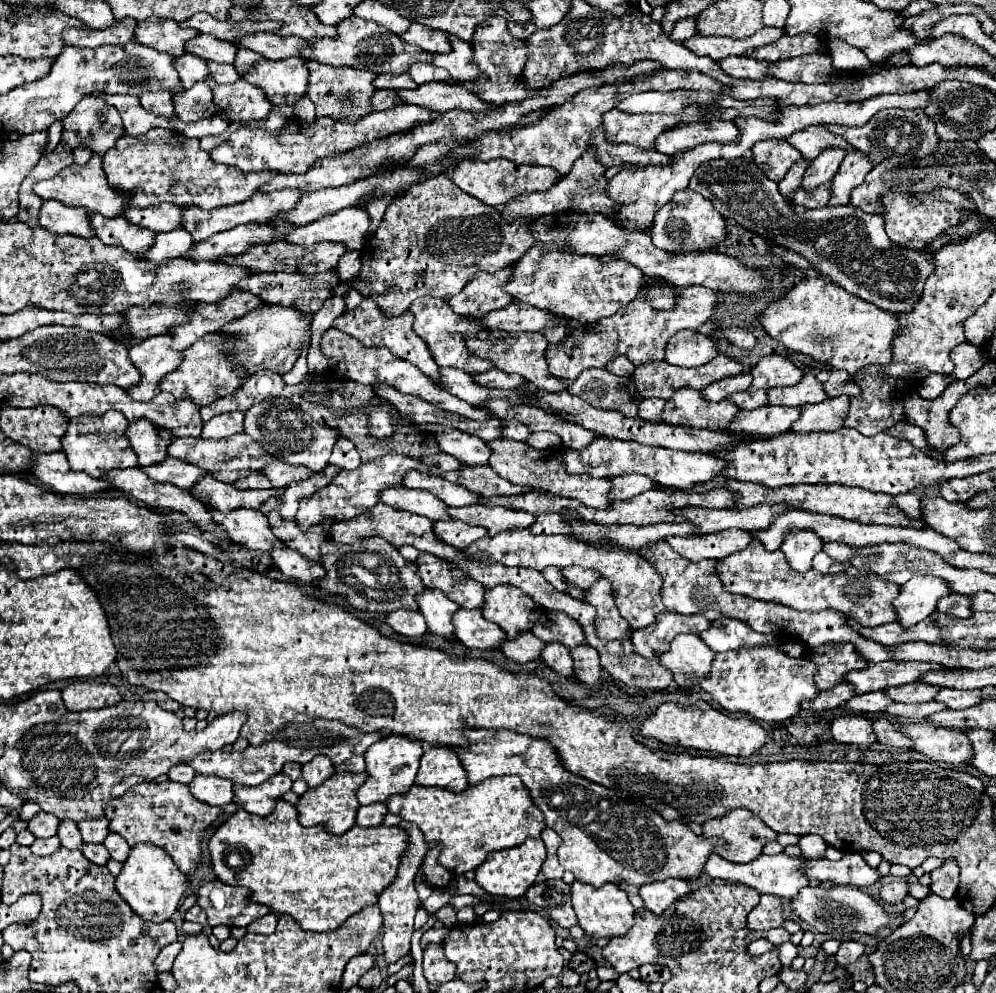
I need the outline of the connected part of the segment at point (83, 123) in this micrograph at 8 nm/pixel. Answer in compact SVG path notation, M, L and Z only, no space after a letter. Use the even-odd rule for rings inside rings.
M86 96L78 106L62 120L62 144L74 150L74 146L90 146L98 156L104 156L118 138L124 136L120 114L114 106L108 106L98 96Z

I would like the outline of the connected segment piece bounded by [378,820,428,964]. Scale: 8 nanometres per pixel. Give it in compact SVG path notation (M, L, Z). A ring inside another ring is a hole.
M402 820L398 826L408 832L408 836L410 836L410 848L402 856L402 866L398 868L396 880L380 894L380 900L378 900L378 906L380 906L382 916L384 916L384 926L382 926L384 938L382 938L382 946L384 946L384 960L388 964L396 962L398 958L402 958L410 950L410 938L414 934L414 916L416 916L416 912L420 908L420 900L418 900L418 894L414 890L414 874L416 874L418 866L422 864L422 860L424 860L424 856L428 852L426 838L422 838L422 832L412 822Z

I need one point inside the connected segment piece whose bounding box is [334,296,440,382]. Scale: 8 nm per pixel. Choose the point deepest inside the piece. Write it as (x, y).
(367, 323)

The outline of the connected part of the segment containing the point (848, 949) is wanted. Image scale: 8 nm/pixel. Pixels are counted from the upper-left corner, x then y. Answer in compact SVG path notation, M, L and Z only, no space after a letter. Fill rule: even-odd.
M842 942L840 950L836 952L836 962L840 966L848 966L852 962L856 962L856 958L864 954L864 944L860 942Z

